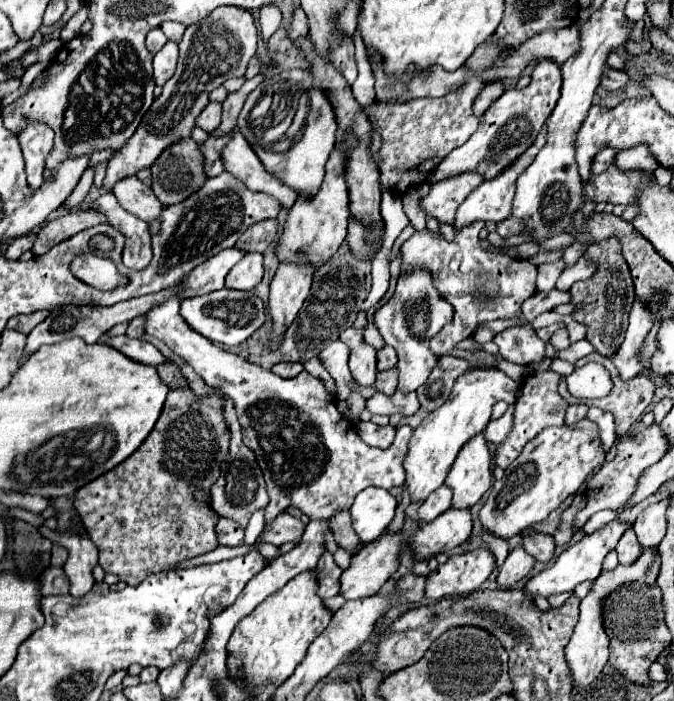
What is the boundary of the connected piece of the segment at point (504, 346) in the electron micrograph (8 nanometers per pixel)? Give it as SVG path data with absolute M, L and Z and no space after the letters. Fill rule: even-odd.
M530 323L514 325L494 337L494 343L500 347L500 355L512 363L528 365L544 357L544 341L536 335Z

